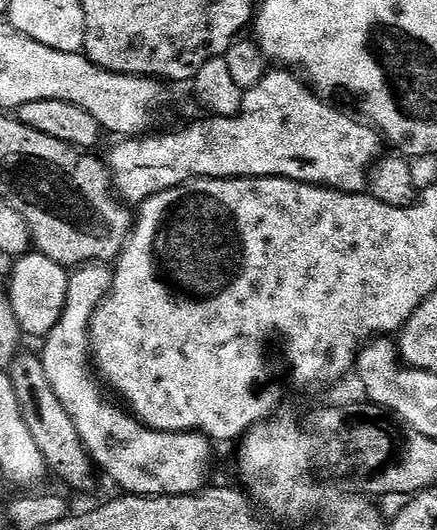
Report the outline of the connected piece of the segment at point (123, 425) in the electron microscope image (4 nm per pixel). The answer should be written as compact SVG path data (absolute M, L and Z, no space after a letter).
M74 307L74 319L70 319L70 323L66 323L66 327L70 327L70 335L74 335L74 339L62 339L62 343L66 343L66 351L62 351L62 355L58 355L58 363L54 363L54 367L50 367L50 363L46 363L42 368L56 390L60 405L70 415L70 422L74 423L76 433L87 454L97 466L98 463L102 466L103 473L116 486L123 487L121 490L127 495L149 495L151 497L197 495L208 483L206 478L210 475L211 440L200 433L153 431L150 427L144 427L135 421L125 410L117 411L116 408L109 407L102 400L103 388L100 386L99 380L92 374L92 367L88 362L87 335L91 314L92 312L86 307Z

